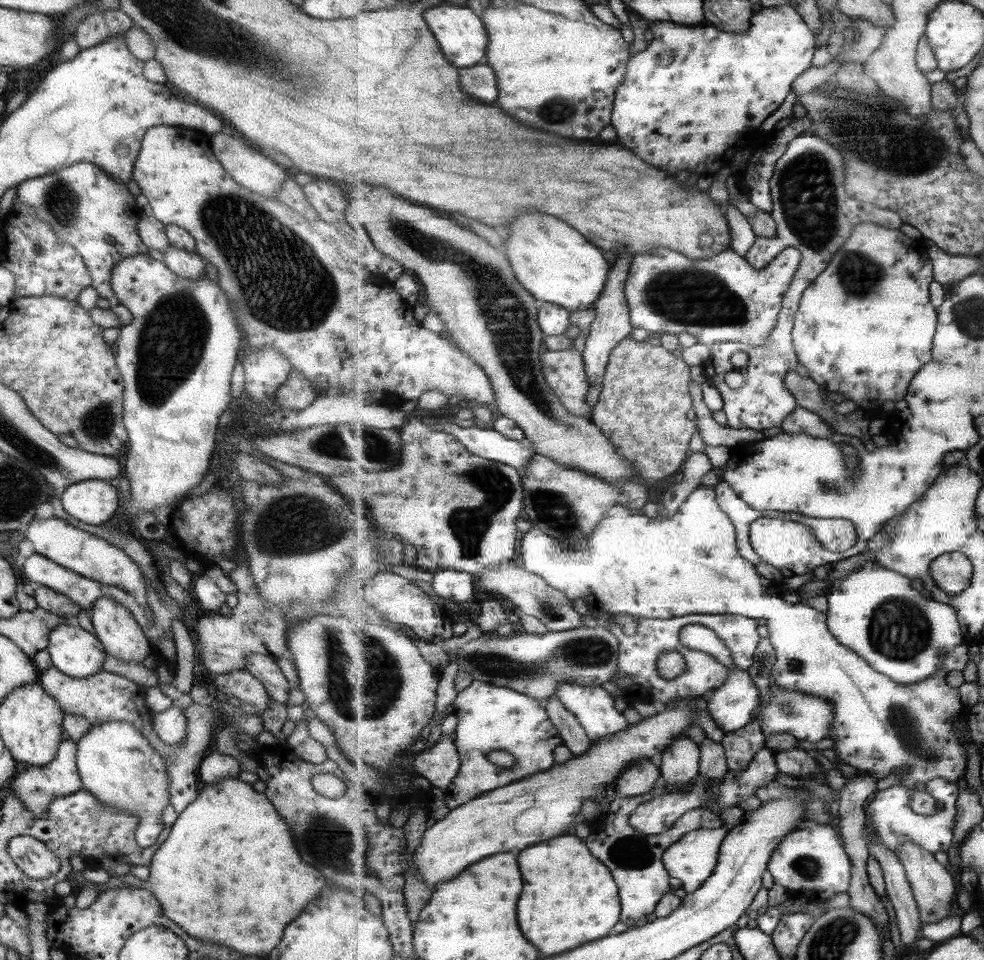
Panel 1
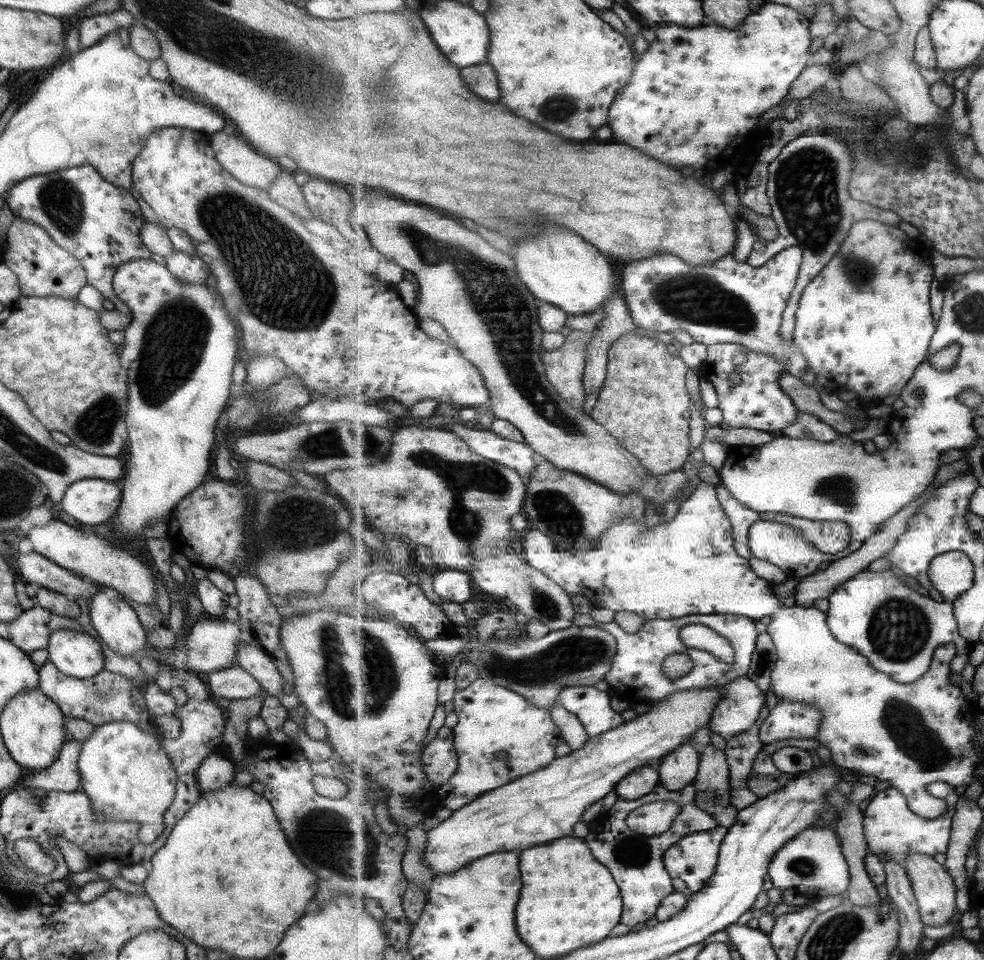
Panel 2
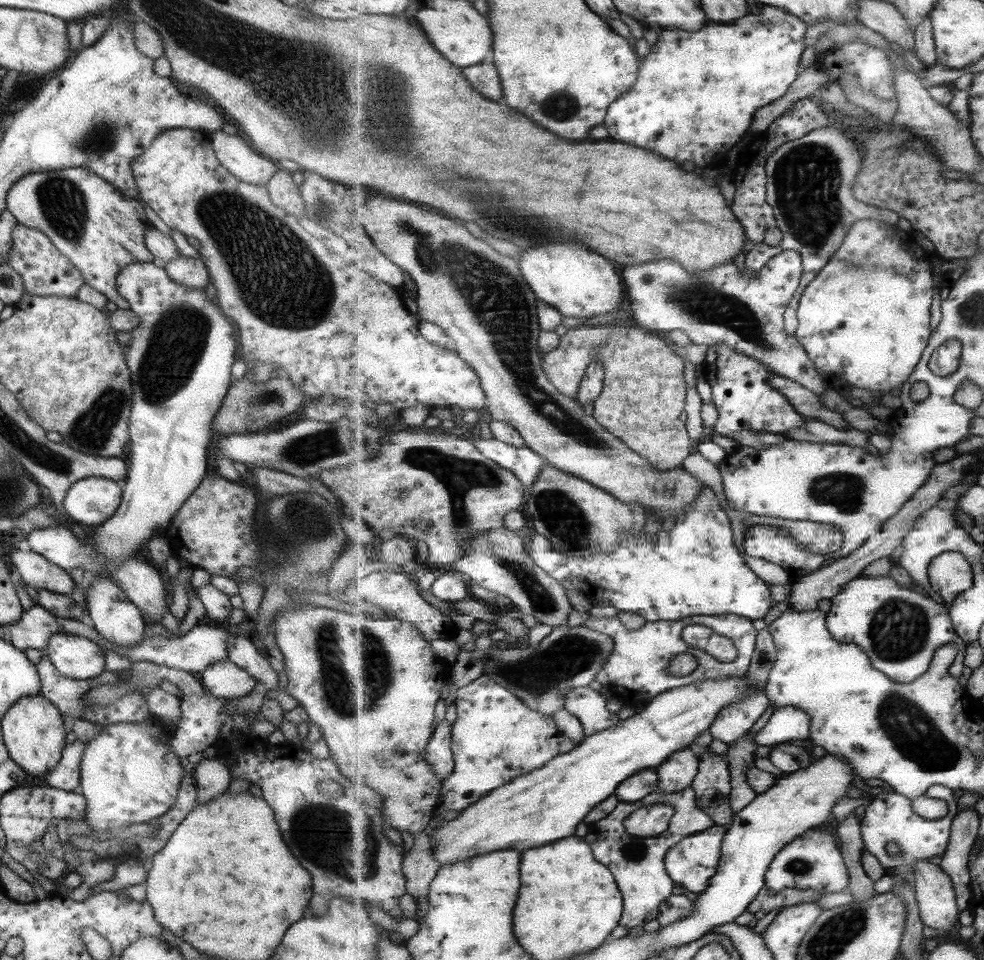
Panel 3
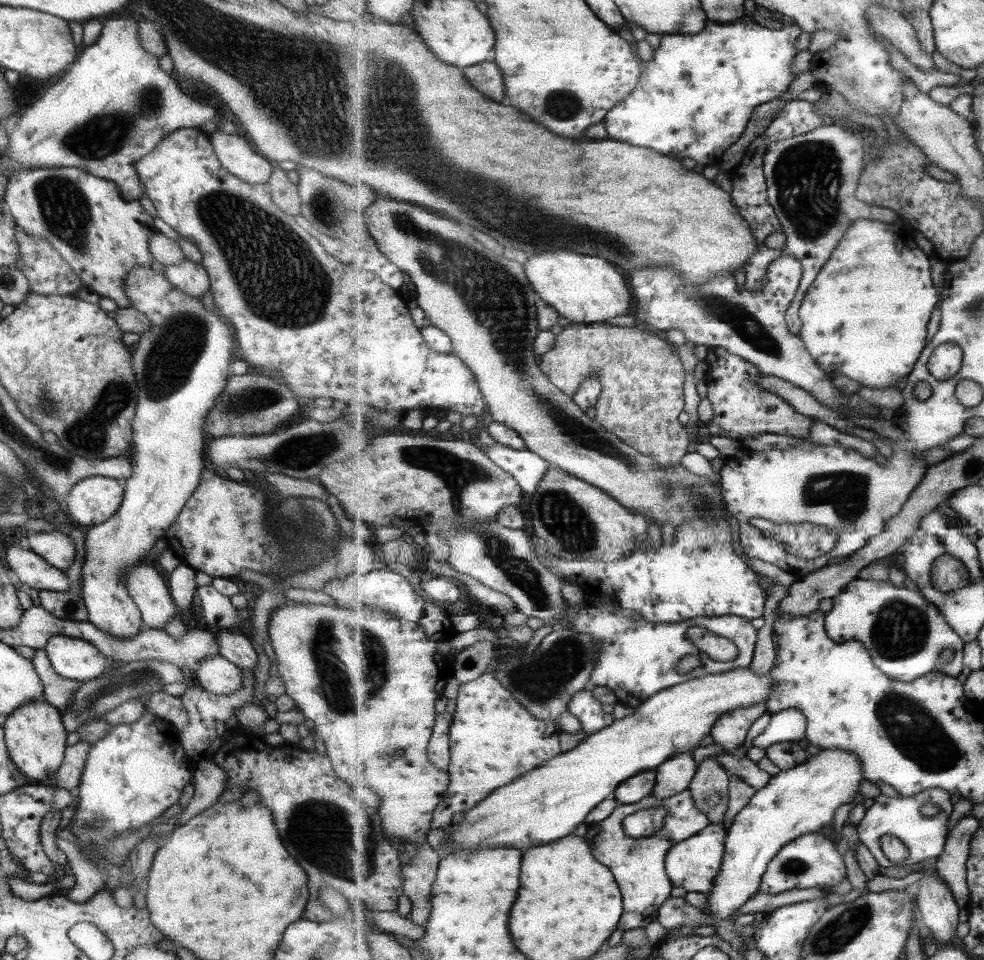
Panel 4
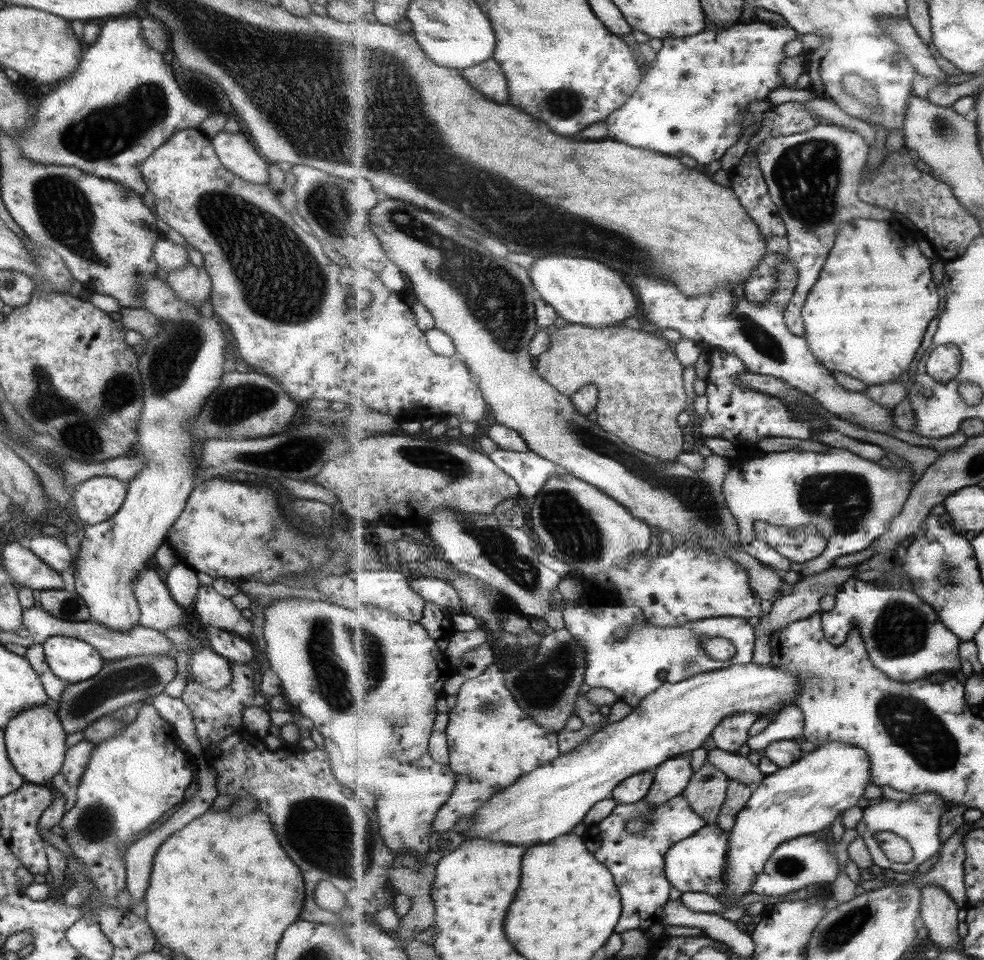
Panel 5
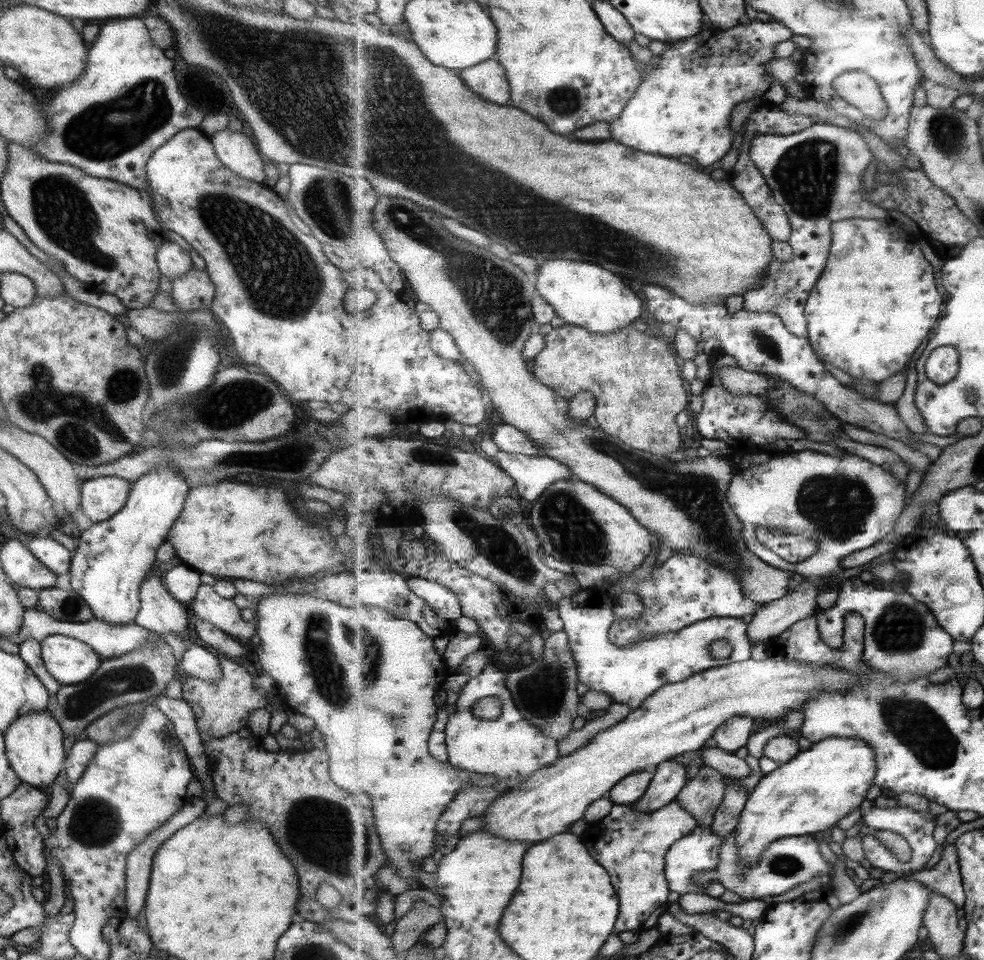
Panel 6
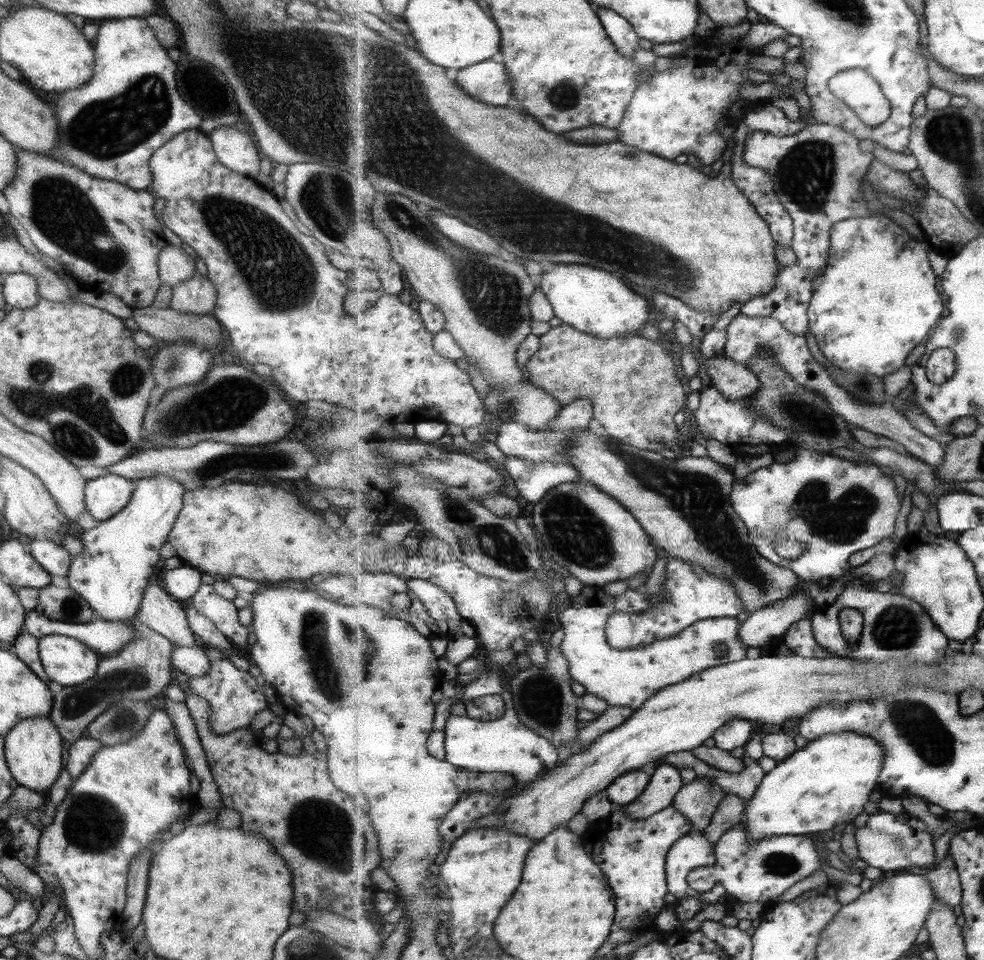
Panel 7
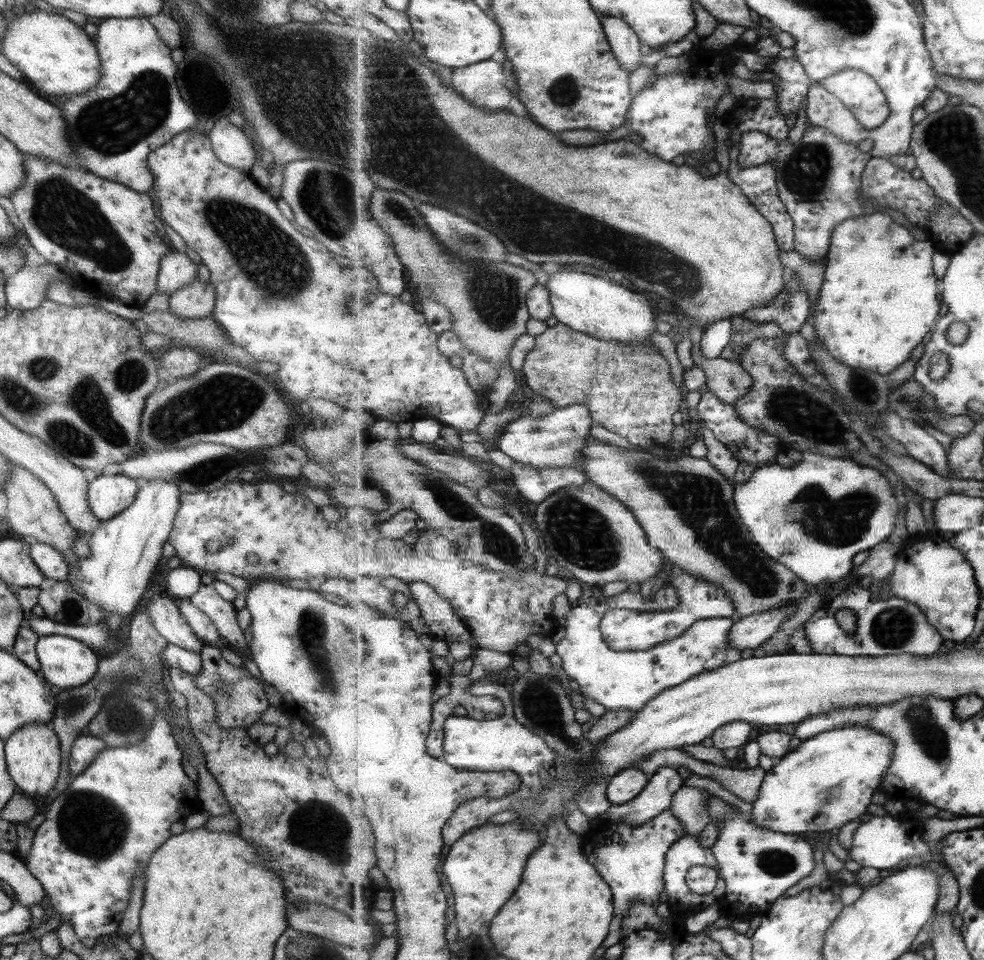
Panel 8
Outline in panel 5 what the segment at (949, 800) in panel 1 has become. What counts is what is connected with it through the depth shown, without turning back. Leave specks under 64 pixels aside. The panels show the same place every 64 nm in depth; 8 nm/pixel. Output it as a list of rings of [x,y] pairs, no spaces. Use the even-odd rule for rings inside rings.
[[[933,792],[915,795],[915,799],[905,801],[905,803],[897,803],[890,799],[881,800],[880,803],[864,809],[864,817],[858,822],[855,829],[858,831],[858,836],[861,836],[869,847],[869,851],[873,855],[873,864],[888,869],[888,872],[895,876],[904,877],[909,872],[915,872],[919,868],[919,864],[927,862],[929,858],[933,858],[937,852],[942,850],[944,844],[941,843],[941,837],[939,837],[941,818],[949,810],[951,810],[951,804],[945,803],[945,799],[941,795]],[[879,832],[894,832],[901,838],[906,838],[914,850],[913,860],[907,864],[891,862],[877,842],[875,834],[879,834]]]

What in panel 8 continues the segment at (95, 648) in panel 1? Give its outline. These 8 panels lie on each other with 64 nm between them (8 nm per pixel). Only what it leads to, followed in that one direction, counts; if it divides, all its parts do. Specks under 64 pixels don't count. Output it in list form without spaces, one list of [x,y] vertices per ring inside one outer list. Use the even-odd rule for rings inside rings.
[[[38,636],[35,652],[45,682],[60,689],[87,682],[97,670],[97,654],[84,642],[69,636]]]

